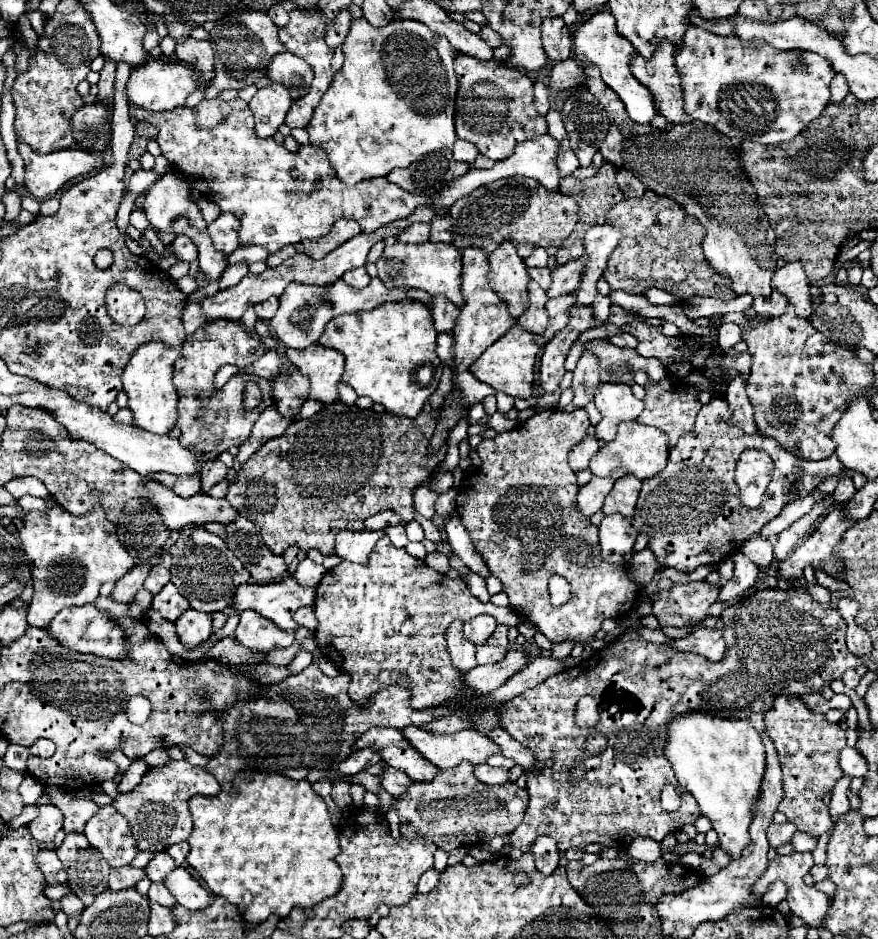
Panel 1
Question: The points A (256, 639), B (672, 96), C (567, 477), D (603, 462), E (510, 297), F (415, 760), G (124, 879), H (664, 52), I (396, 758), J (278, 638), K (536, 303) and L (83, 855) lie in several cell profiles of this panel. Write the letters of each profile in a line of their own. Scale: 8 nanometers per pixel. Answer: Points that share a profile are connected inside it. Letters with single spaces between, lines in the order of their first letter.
A J
B H
C
D
E
F I
G
K
L

